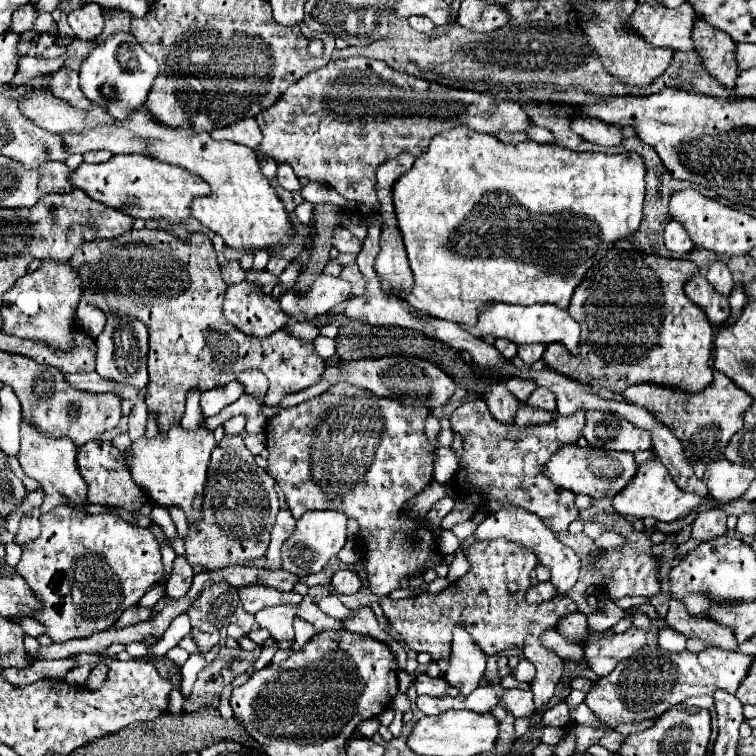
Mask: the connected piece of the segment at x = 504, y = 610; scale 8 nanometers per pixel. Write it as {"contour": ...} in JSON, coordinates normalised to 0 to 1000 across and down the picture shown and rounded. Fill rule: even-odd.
{"contour":[[[676,714],[628,717],[615,730],[615,735],[623,749],[620,757],[612,765],[597,770],[586,783],[560,783],[544,794],[507,791],[504,796],[509,815],[528,836],[530,847],[549,862],[570,865],[575,876],[594,873],[602,828],[615,828],[639,865],[652,868],[673,857],[692,860],[694,844],[700,839],[734,833],[742,817],[763,807],[763,799],[747,786],[716,799],[700,799],[694,794],[694,783],[700,780],[700,757],[710,749],[710,738],[705,735],[705,730],[679,720]],[[673,770],[684,770],[687,780],[681,786],[673,786]]]}

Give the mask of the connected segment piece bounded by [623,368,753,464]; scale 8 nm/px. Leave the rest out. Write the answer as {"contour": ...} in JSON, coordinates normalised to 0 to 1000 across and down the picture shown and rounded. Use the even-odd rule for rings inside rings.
{"contour":[[[943,487],[943,505],[925,521],[906,521],[901,516],[866,511],[866,508],[837,508],[824,519],[824,529],[861,545],[877,563],[890,569],[898,585],[906,593],[906,603],[914,614],[930,611],[938,614],[943,608],[959,606],[956,598],[967,582],[967,577],[983,563],[980,545],[991,540],[996,526],[975,513],[970,503],[964,503],[956,492]]]}

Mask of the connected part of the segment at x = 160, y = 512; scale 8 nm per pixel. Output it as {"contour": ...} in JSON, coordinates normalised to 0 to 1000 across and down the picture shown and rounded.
{"contour":[[[197,661],[197,667],[200,667],[200,677],[197,677],[200,688],[202,688],[205,693],[210,693],[210,696],[216,698],[216,704],[218,704],[224,712],[234,709],[234,701],[231,701],[231,693],[229,693],[224,677],[221,677],[218,672],[213,672],[213,669],[208,669],[202,661]]]}

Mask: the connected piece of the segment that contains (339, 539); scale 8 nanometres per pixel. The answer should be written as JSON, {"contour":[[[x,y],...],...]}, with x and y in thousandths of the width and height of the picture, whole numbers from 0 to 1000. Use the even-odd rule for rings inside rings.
{"contour":[[[440,675],[406,677],[403,683],[393,688],[393,698],[388,709],[372,725],[374,751],[393,762],[425,757],[433,749],[433,743],[440,735],[446,735],[446,730],[456,722],[456,717],[459,717],[459,683],[456,680],[440,677]]]}

